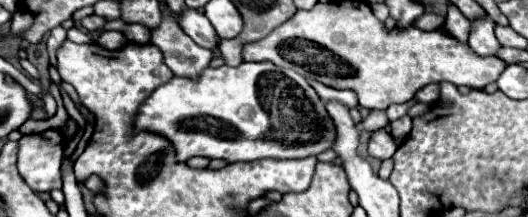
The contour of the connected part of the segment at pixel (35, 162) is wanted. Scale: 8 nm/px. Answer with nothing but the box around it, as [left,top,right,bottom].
[18,130,62,192]

